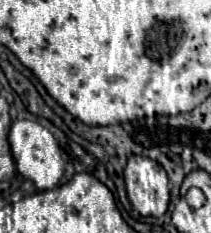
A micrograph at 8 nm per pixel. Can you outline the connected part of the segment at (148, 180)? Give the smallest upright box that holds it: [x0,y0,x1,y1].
[124,156,168,216]

